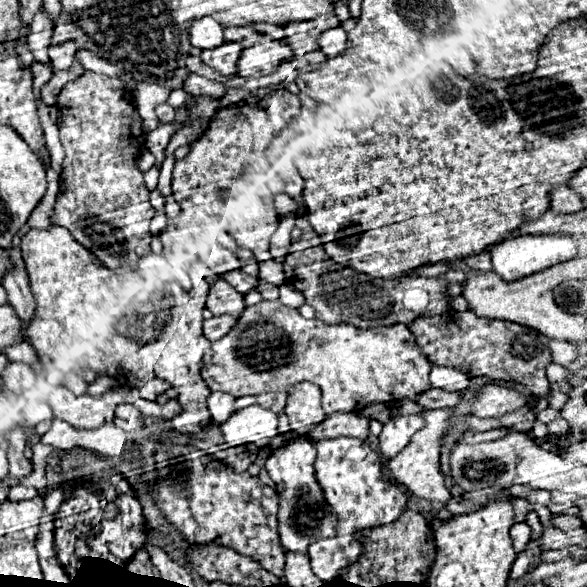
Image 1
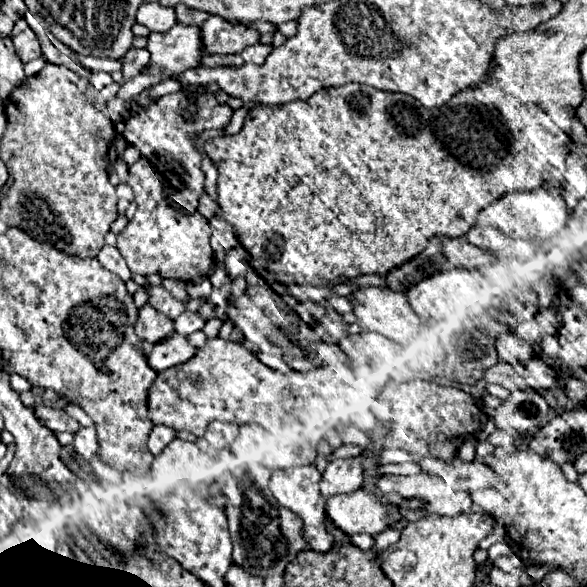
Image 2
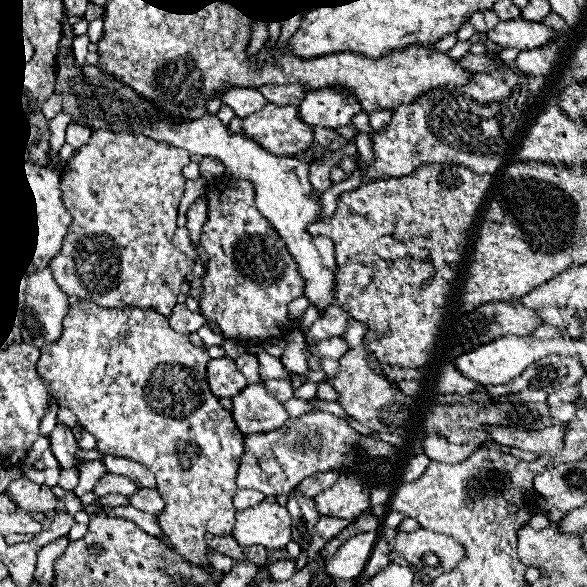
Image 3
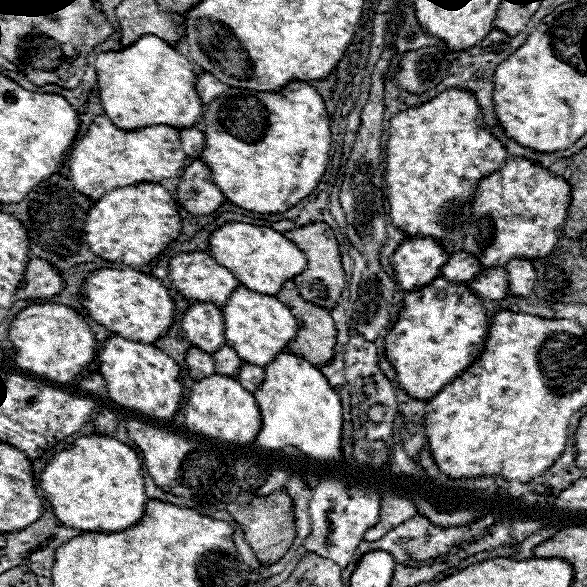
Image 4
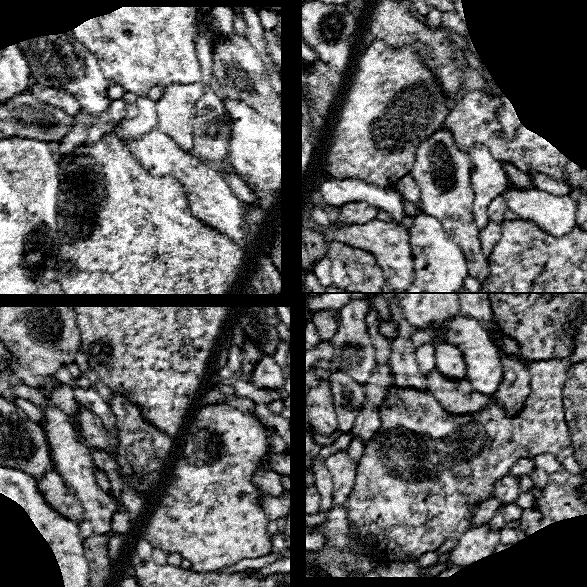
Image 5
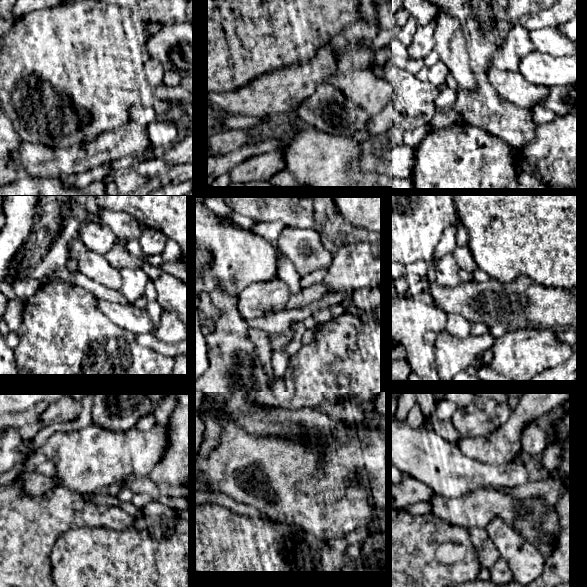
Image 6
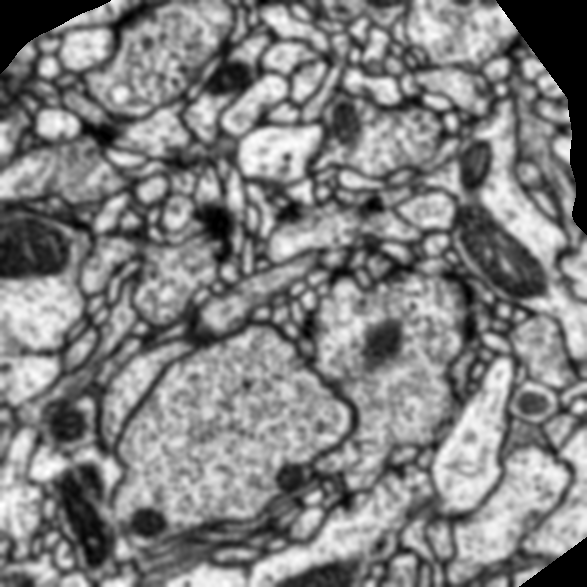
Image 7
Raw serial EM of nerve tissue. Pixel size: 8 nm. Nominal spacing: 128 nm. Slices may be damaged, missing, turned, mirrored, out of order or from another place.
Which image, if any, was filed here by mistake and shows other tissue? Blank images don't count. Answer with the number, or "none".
4

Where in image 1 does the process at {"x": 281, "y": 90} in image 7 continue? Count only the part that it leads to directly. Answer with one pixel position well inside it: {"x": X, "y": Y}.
{"x": 254, "y": 426}

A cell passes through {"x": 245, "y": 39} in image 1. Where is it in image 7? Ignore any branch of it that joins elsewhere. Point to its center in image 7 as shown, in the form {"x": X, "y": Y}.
{"x": 437, "y": 532}

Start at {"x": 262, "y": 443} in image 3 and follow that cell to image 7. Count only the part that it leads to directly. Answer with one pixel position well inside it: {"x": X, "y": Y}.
{"x": 306, "y": 78}

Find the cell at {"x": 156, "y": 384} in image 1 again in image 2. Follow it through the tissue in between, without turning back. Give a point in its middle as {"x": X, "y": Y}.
{"x": 54, "y": 419}

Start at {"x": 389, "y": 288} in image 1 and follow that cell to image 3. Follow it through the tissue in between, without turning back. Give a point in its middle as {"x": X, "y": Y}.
{"x": 369, "y": 398}

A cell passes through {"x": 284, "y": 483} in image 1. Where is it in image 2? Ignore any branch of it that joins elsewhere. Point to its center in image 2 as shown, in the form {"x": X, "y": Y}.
{"x": 266, "y": 537}

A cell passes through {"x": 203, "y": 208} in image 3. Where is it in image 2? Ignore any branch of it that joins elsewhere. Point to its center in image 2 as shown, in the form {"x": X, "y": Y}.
{"x": 132, "y": 155}

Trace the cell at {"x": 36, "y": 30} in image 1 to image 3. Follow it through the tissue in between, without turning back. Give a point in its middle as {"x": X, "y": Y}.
{"x": 78, "y": 136}

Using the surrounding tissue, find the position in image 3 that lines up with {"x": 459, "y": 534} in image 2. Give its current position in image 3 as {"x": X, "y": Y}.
{"x": 490, "y": 586}

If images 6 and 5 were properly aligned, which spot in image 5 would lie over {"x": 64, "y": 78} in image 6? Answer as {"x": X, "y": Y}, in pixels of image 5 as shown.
{"x": 356, "y": 106}

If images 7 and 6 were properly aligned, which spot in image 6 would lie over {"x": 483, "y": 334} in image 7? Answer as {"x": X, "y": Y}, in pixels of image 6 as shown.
{"x": 307, "y": 337}

